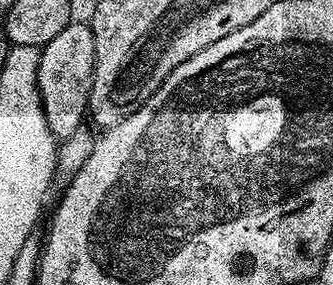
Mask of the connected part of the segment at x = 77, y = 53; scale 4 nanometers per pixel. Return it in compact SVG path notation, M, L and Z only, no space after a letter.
M73 21L54 37L45 47L40 48L38 61L38 89L46 113L48 128L57 140L63 141L81 130L83 119L88 115L90 85L94 77L94 33L87 22Z

